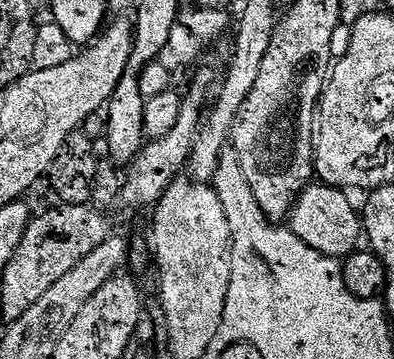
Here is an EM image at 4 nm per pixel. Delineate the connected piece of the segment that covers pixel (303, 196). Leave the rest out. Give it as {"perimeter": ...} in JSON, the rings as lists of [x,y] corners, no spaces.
{"perimeter":[[[323,181],[311,182],[298,195],[288,220],[290,230],[300,237],[300,241],[339,261],[359,250],[361,243],[358,242],[363,242],[364,239],[363,216],[346,195],[349,194],[337,186],[330,186]]]}

